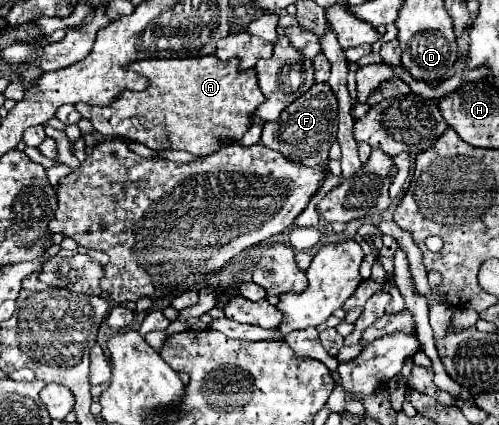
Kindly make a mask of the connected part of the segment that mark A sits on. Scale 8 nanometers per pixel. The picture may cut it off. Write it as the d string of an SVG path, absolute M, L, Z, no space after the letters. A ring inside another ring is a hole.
M202 56L202 58L166 58L166 60L138 60L138 64L130 64L138 74L148 78L148 86L142 92L124 92L114 104L110 106L88 106L78 104L76 110L82 118L88 118L92 126L106 138L112 136L128 136L130 140L144 142L152 150L186 150L194 156L208 156L216 152L222 144L222 140L240 140L248 126L254 122L250 114L254 108L258 108L264 100L258 82L256 72L238 70L238 60L226 60L222 62L216 56Z

